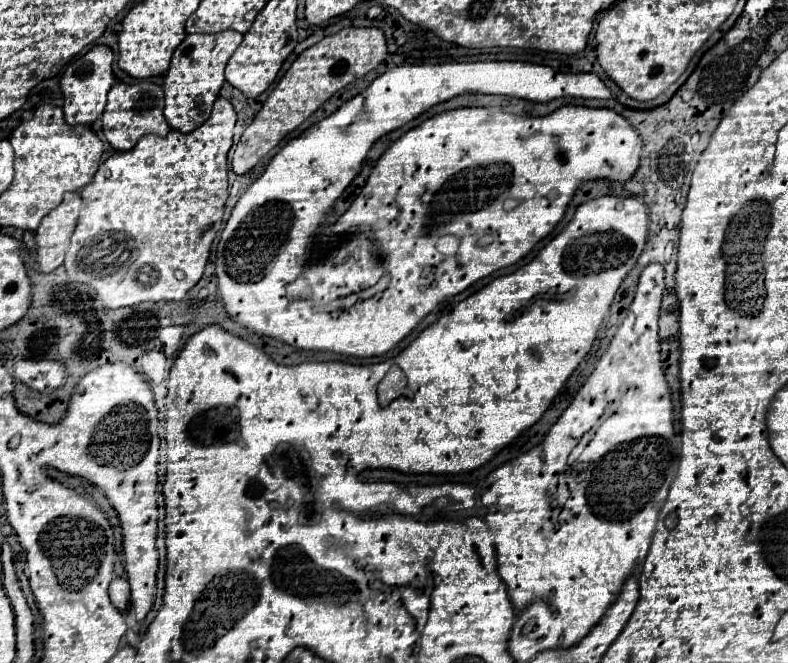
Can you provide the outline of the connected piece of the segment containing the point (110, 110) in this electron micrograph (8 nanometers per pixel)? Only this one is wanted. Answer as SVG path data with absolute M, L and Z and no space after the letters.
M139 81L135 85L115 83L107 97L109 101L101 121L103 121L105 139L115 151L131 151L143 135L153 133L153 135L165 137L171 131L171 127L163 117L163 89L159 85L149 81Z

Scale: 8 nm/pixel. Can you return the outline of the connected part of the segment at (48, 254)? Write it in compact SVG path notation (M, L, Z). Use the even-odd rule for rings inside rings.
M65 193L61 205L41 219L41 225L35 231L37 243L35 269L39 273L51 273L59 265L63 265L69 239L77 225L79 207L81 207L79 193Z

